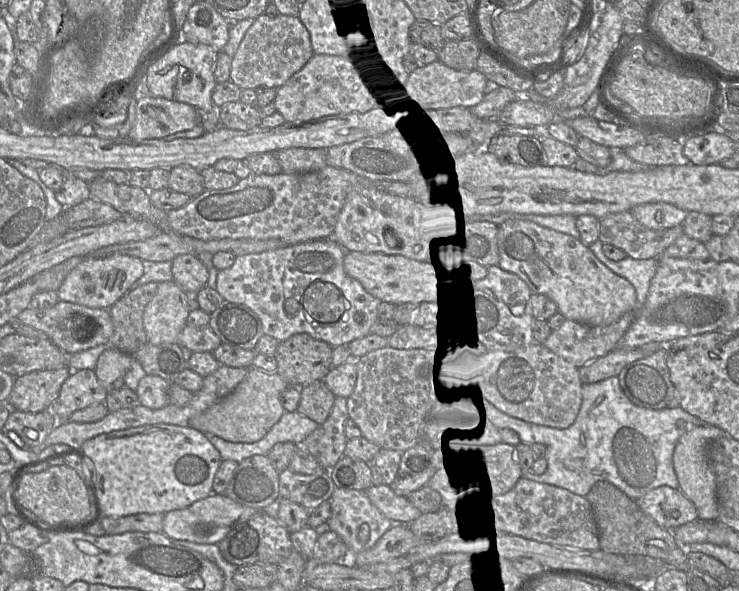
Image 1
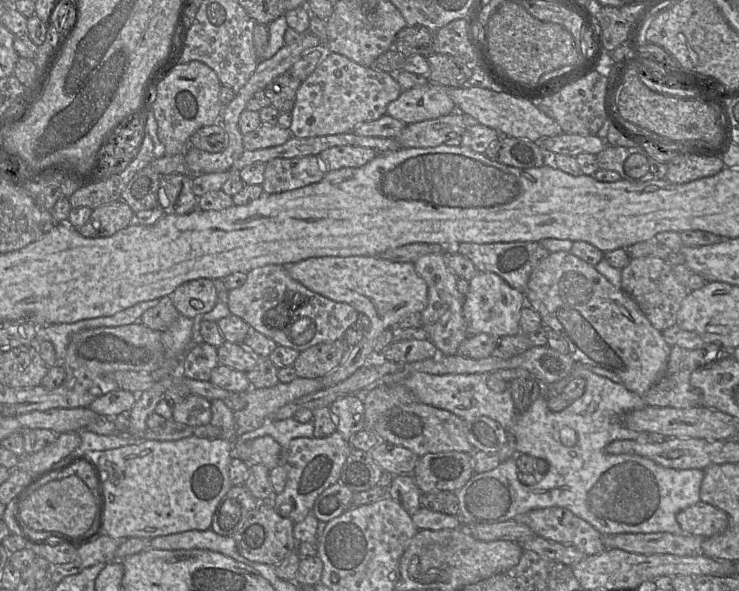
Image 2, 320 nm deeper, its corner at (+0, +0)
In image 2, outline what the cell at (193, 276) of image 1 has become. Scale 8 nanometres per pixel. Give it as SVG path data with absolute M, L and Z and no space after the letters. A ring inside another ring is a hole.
M200 278L178 286L170 298L180 315L193 320L210 312L218 302L213 280Z

